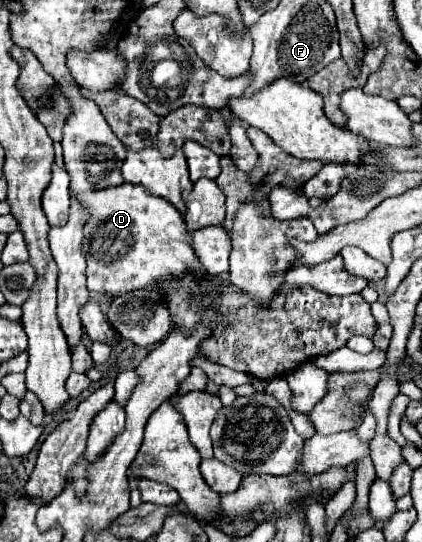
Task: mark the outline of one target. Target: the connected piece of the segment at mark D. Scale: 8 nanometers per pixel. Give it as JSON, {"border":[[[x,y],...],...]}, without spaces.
{"border":[[[122,183],[102,191],[80,193],[76,199],[88,211],[82,249],[88,261],[86,279],[92,293],[118,297],[156,281],[184,277],[186,269],[200,271],[182,215],[168,201],[148,195],[142,185]]]}

